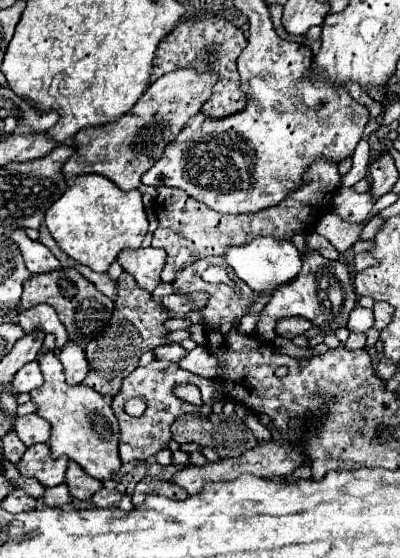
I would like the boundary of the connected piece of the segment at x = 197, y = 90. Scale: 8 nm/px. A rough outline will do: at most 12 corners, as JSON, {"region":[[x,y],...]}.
{"region":[[217,72],[157,78],[119,120],[75,134],[67,178],[121,190],[163,156],[211,96]]}

